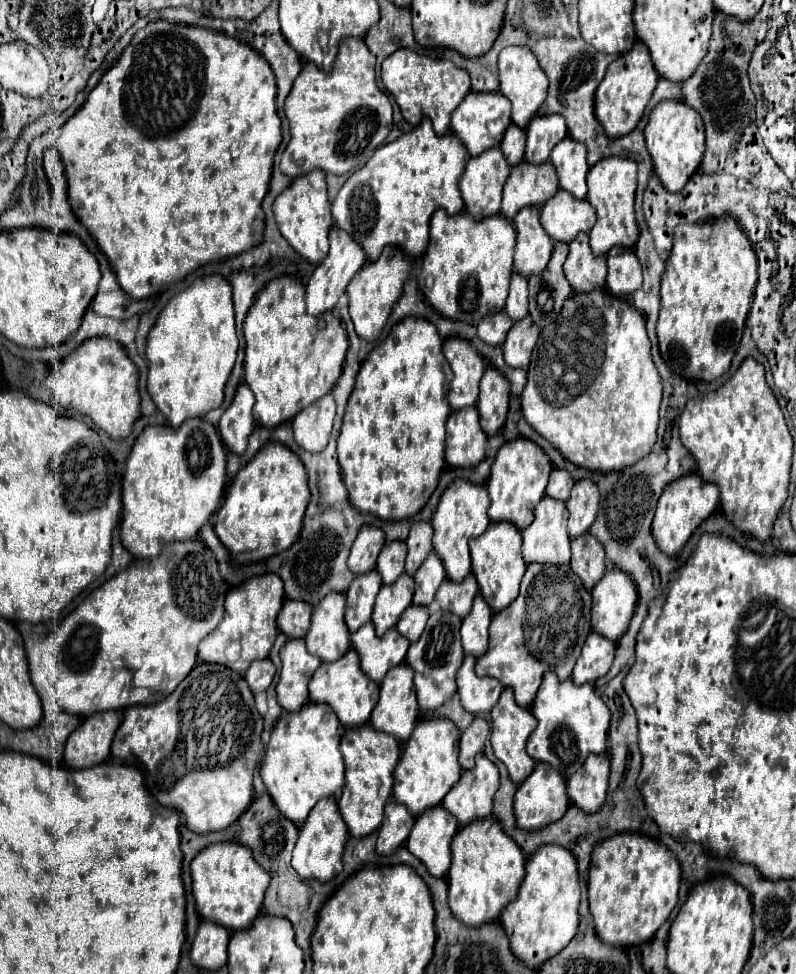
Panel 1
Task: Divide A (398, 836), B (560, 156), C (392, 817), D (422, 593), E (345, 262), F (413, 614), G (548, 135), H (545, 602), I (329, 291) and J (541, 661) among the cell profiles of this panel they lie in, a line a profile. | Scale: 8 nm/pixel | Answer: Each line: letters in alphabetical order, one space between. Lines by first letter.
A C
B
D
E I
F
G
H J

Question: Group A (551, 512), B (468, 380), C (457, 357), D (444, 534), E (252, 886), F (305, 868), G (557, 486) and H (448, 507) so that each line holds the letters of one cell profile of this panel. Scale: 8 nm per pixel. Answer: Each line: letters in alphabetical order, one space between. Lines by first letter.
A
B C
D H
E
F
G

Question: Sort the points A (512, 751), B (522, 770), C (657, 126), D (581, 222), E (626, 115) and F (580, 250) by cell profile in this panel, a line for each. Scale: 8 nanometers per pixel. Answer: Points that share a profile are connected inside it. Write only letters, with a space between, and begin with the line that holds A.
A B
C
D
E
F

